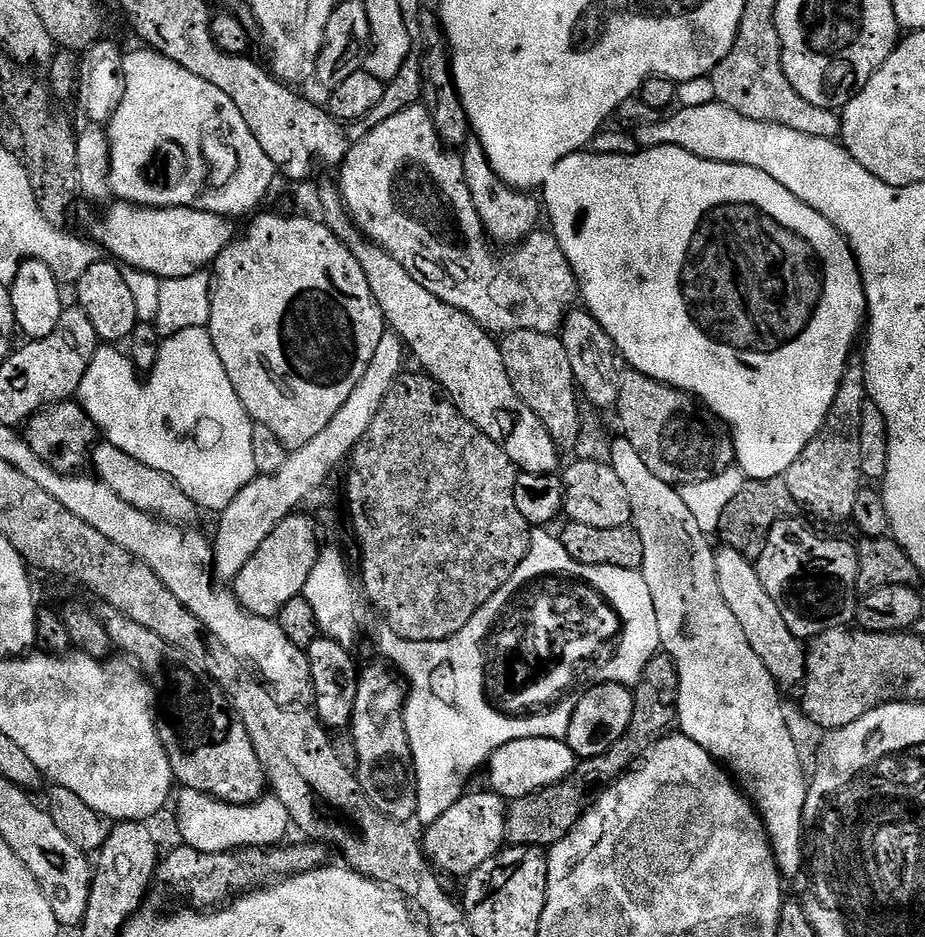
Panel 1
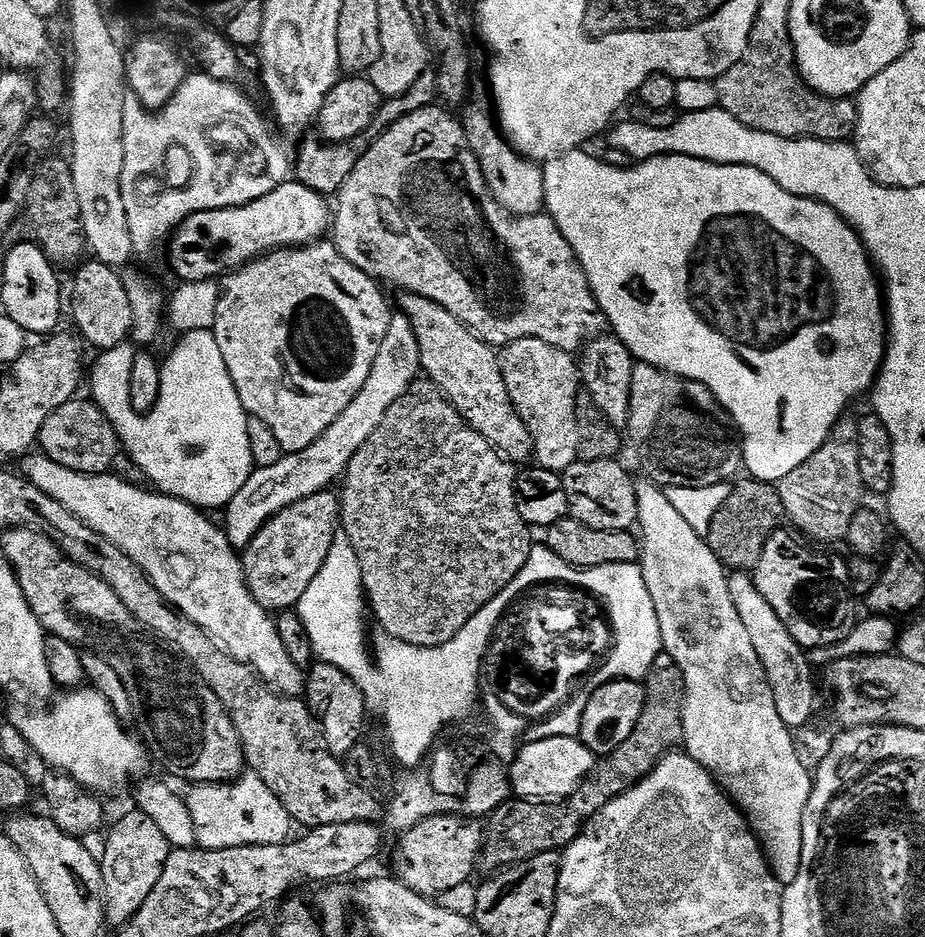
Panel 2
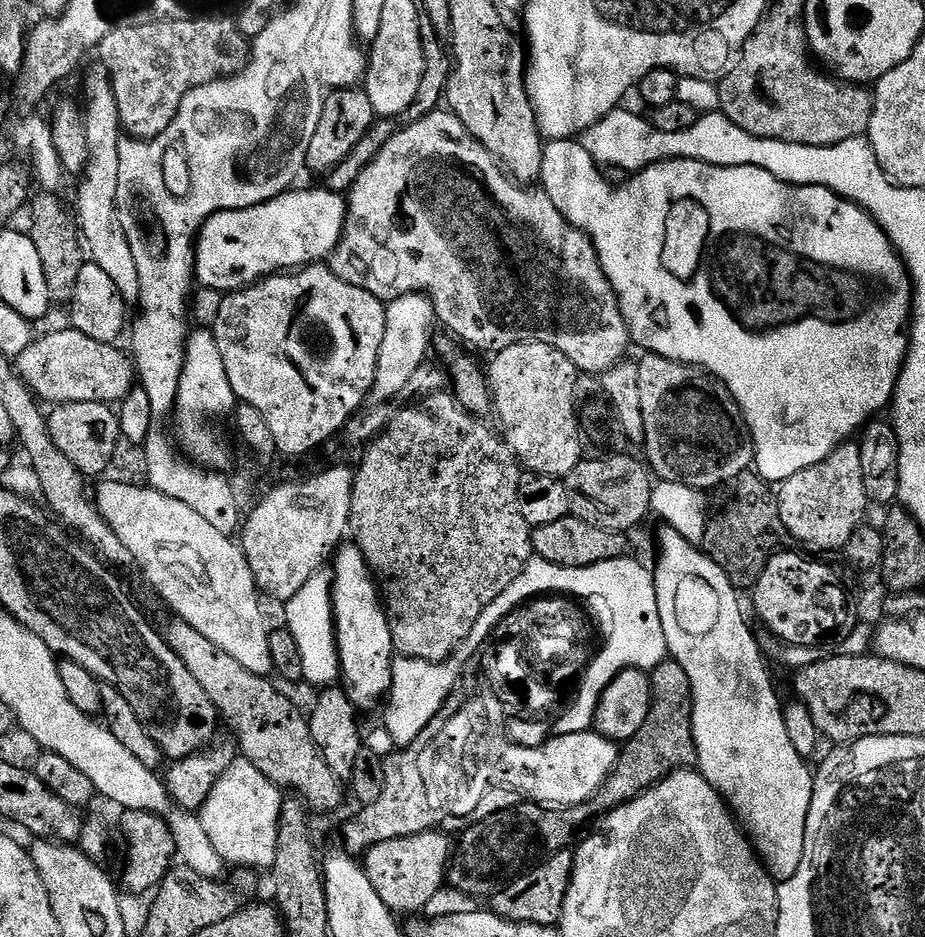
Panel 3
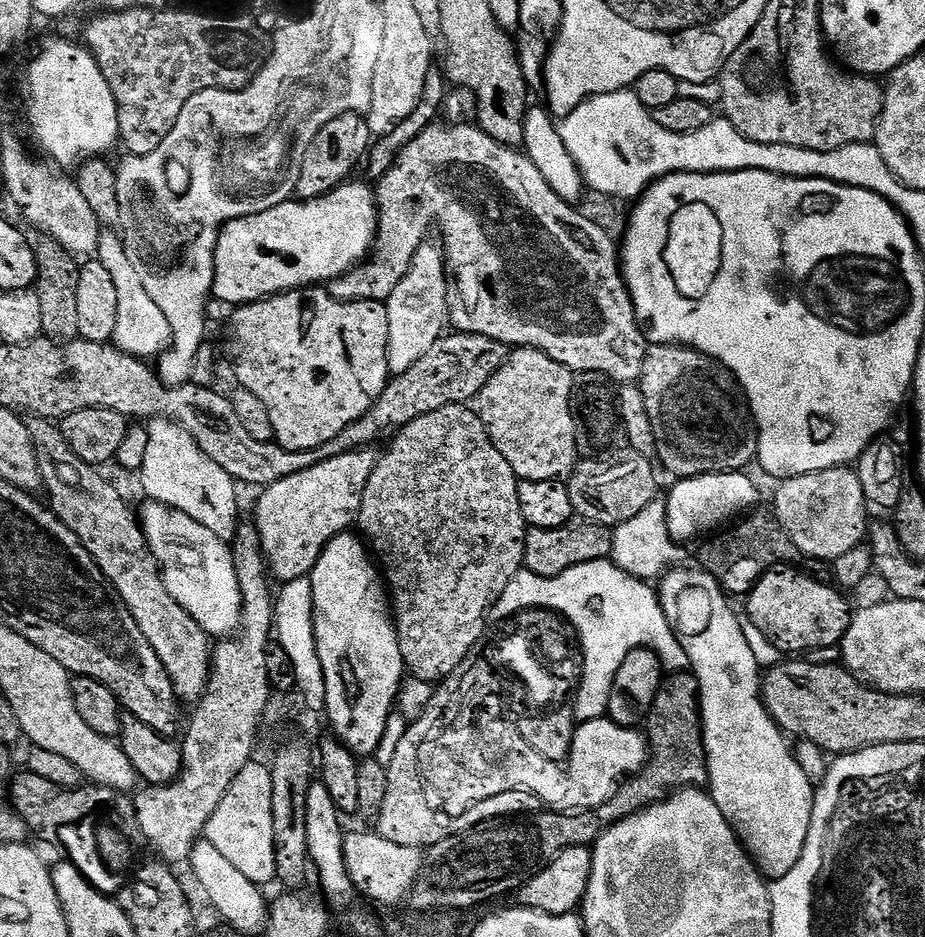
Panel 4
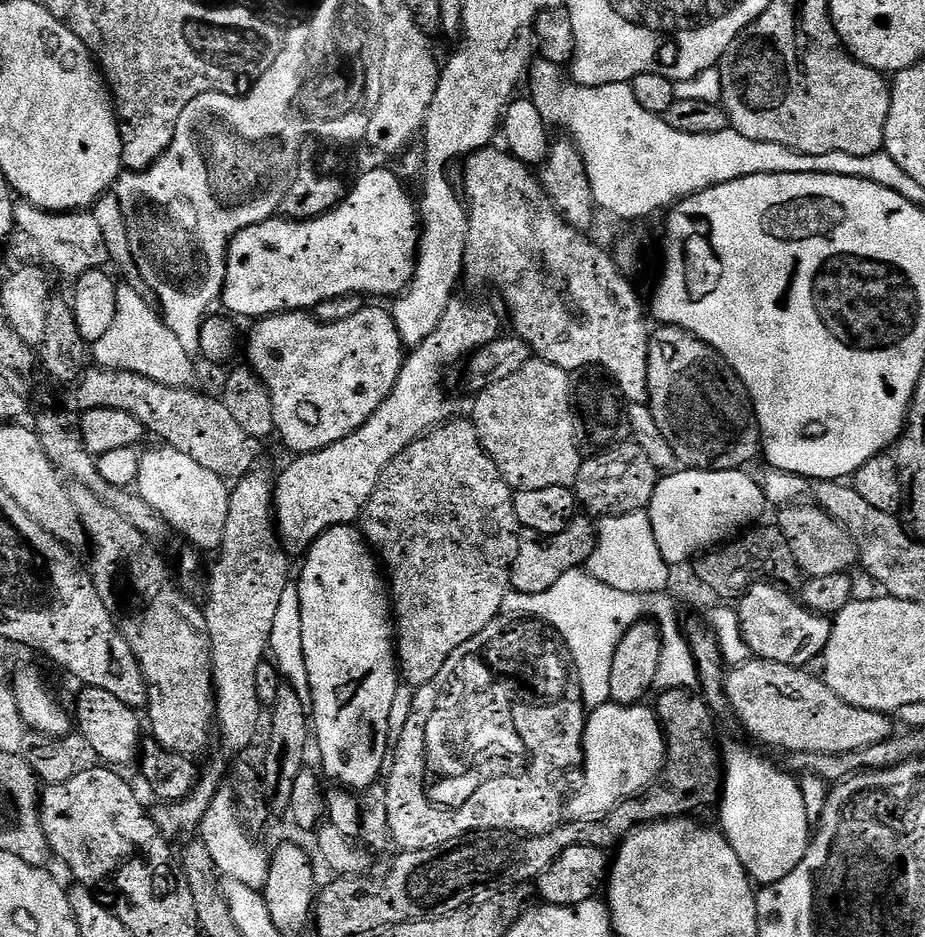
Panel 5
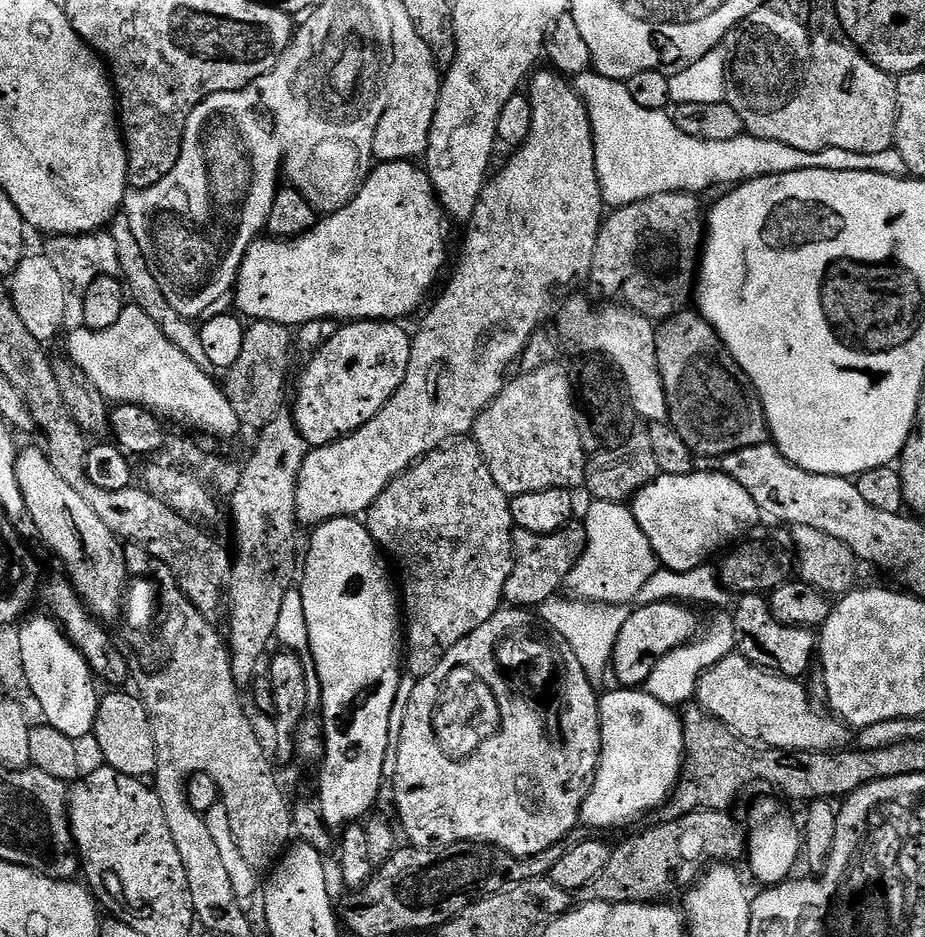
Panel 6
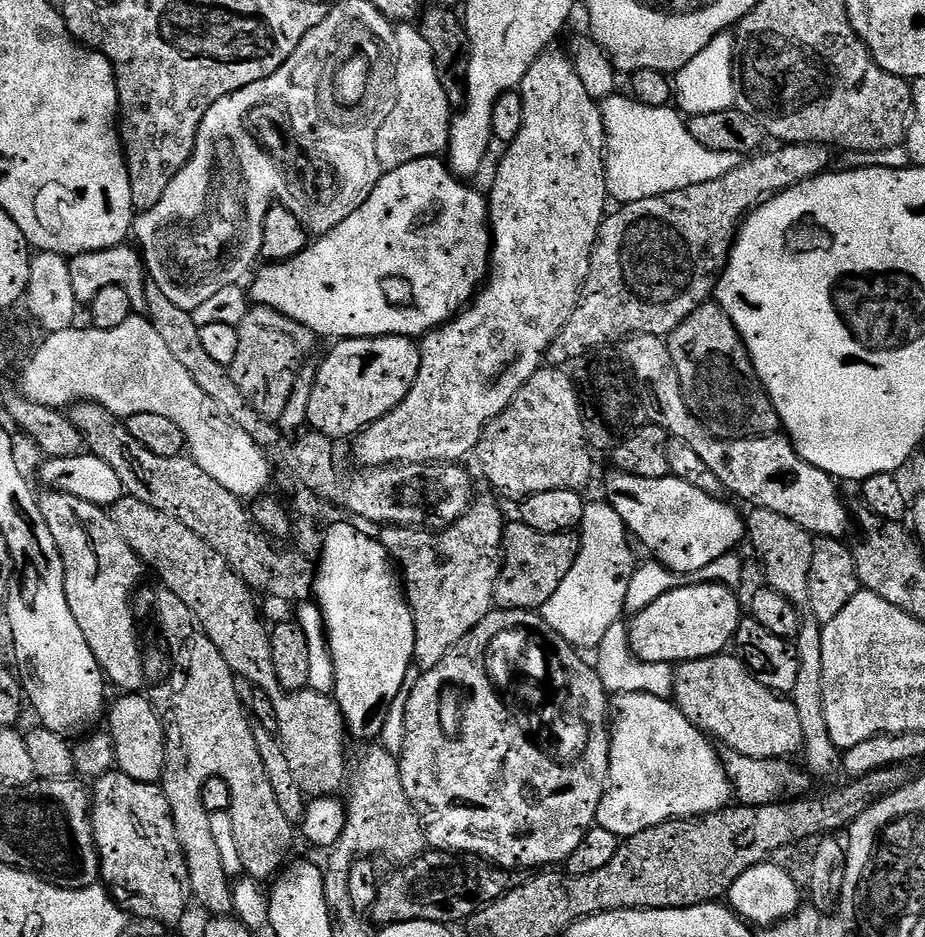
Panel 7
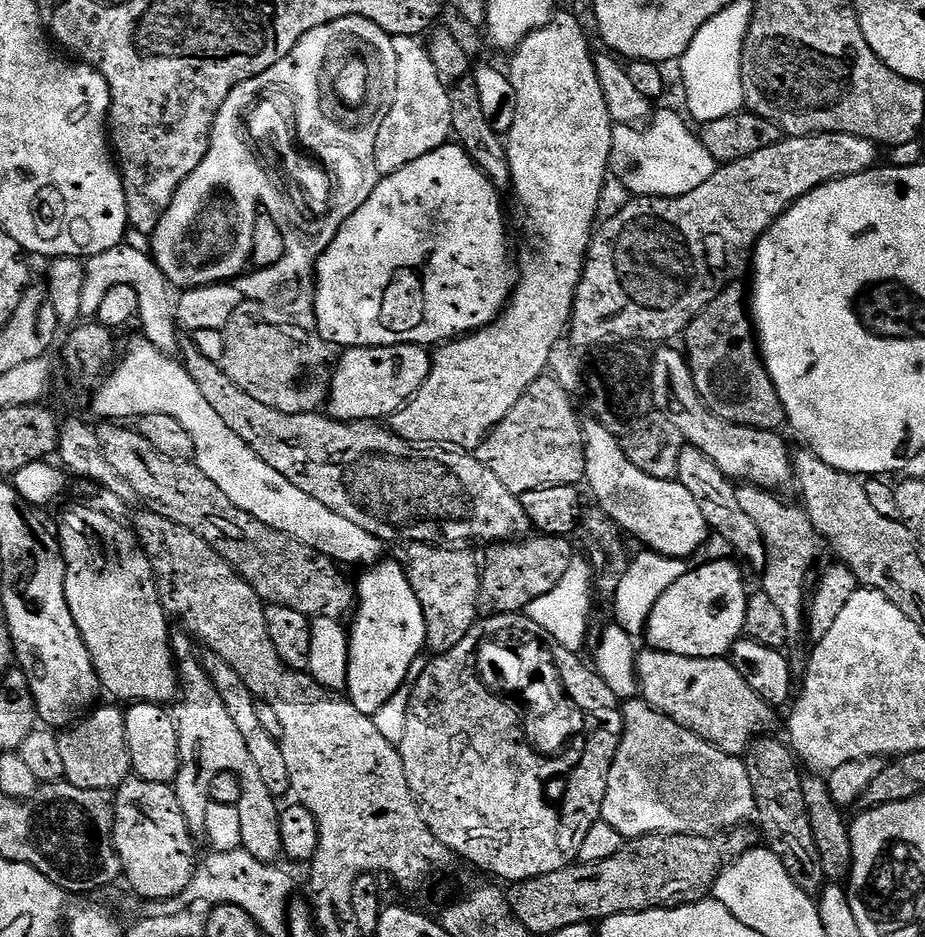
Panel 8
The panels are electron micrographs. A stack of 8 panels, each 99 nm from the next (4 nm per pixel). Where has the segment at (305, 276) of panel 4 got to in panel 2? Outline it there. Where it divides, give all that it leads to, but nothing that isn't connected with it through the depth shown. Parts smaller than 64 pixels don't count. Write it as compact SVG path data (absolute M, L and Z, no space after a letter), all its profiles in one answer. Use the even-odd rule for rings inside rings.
M285 182L249 204L195 212L186 217L170 238L172 268L184 282L215 281L265 252L311 244L321 239L329 228L329 201L306 186Z

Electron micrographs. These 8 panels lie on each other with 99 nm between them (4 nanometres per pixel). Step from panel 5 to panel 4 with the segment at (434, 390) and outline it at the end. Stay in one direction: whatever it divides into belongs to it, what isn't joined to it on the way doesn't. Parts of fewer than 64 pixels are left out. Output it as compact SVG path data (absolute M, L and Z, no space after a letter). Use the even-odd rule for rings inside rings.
M372 450L338 454L326 462L318 462L310 466L310 470L290 474L290 478L282 478L282 482L274 482L259 493L260 501L256 504L254 523L260 535L264 560L268 563L273 581L287 582L311 577L324 547L357 523L362 506L362 494L366 490L366 482L374 470L377 459L377 453Z

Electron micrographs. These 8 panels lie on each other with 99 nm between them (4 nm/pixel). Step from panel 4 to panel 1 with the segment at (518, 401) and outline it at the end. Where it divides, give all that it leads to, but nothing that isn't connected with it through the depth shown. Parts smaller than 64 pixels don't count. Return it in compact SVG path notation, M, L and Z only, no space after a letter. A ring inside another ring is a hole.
M514 330L499 341L499 346L506 374L510 374L518 398L538 414L542 426L550 430L561 450L575 449L580 400L574 370L570 370L570 357L566 355L566 346L562 346L559 335L538 334L538 330Z

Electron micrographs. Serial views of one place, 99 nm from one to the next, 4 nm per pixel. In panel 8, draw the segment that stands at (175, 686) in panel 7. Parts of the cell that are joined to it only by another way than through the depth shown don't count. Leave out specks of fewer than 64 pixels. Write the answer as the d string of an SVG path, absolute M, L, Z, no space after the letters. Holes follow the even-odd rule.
M173 631L170 636L172 655L178 661L179 680L174 719L178 730L180 765L174 787L178 806L182 806L182 814L186 814L186 826L192 831L193 837L204 836L210 782L214 782L217 774L229 772L242 782L242 798L238 805L242 818L242 847L259 860L279 861L284 850L280 829L281 805L276 805L279 804L277 797L266 790L266 785L262 783L262 777L254 766L254 758L250 758L250 750L237 724L230 719L226 702L222 702L222 694L218 694L214 682L198 659L198 652L196 656L197 645L193 637L187 631L179 631Z

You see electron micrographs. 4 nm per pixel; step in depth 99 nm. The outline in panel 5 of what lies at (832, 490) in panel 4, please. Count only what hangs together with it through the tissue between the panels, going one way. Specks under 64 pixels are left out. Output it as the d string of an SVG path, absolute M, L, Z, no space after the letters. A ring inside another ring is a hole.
M797 502L791 506L779 509L780 533L786 538L790 546L793 565L805 573L805 577L821 576L822 574L838 574L848 572L852 567L857 567L860 551L856 548L856 539L842 527L831 515L815 503Z

